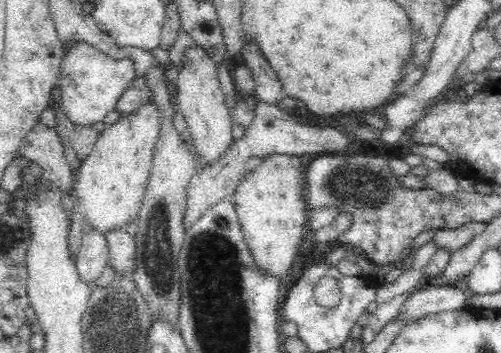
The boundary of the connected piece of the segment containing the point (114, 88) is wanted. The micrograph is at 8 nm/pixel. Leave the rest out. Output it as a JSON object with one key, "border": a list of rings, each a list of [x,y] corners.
{"border":[[[84,41],[71,49],[59,69],[64,112],[75,125],[91,127],[115,110],[118,99],[136,77],[135,67],[132,60],[111,58]]]}

